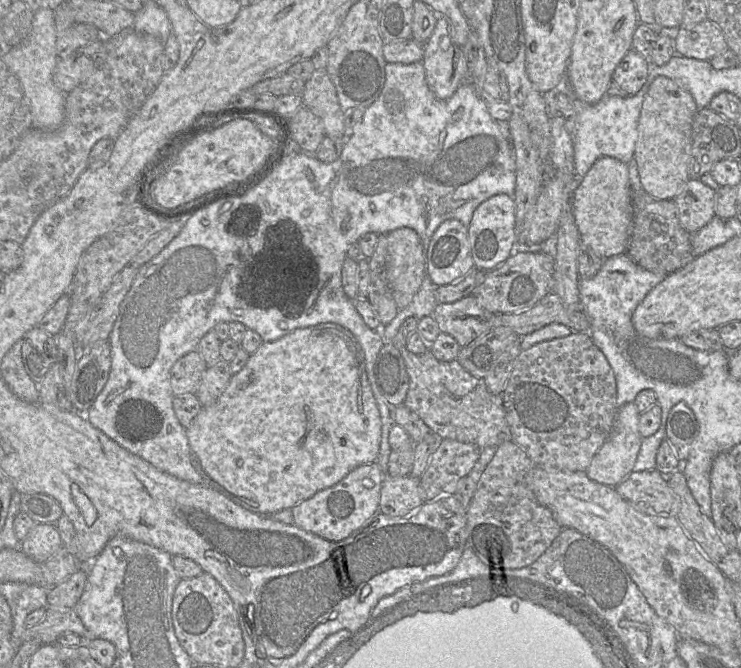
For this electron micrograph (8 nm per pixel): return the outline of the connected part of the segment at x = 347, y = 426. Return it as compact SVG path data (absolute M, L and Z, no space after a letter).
M326 323L295 329L278 340L262 342L256 352L249 356L242 370L232 375L219 399L208 407L202 407L190 426L186 428L186 433L193 466L204 479L206 486L220 492L251 512L260 516L270 516L284 509L292 509L317 492L334 486L358 466L376 462L381 441L381 417L367 378L364 357L358 343L341 326Z

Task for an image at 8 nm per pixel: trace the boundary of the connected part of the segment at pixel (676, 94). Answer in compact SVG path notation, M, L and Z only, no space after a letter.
M665 76L656 77L642 103L634 159L641 184L652 197L674 199L689 181L692 124L698 107L692 95Z

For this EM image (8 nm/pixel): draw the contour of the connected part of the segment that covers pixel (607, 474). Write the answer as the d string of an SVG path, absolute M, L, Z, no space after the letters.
M633 402L619 407L611 433L585 471L588 478L606 486L616 487L633 471L643 439L639 432L639 415Z

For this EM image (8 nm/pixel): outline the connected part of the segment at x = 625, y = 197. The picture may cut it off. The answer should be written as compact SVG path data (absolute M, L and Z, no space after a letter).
M614 157L598 158L578 180L572 196L572 209L580 239L603 260L627 251L633 226L631 194L627 164Z

